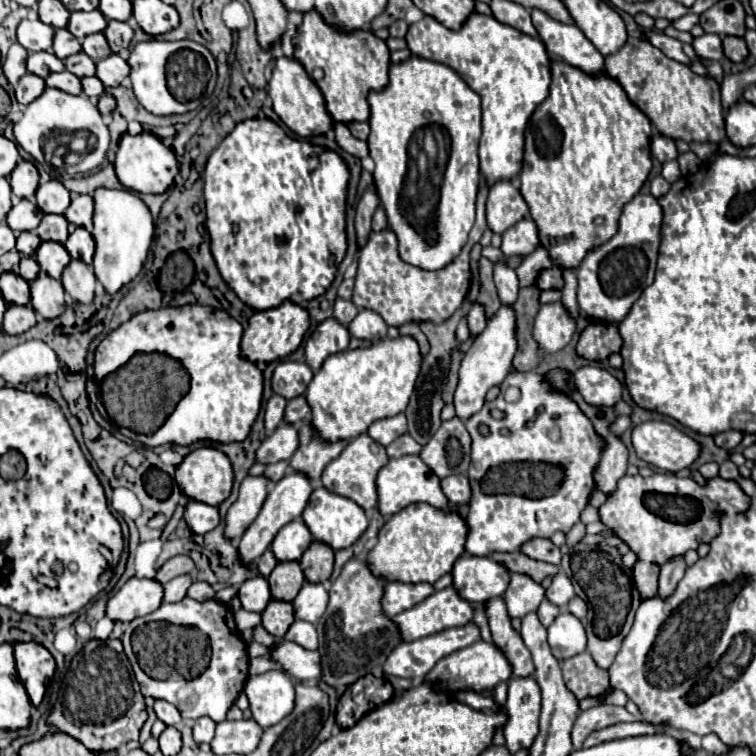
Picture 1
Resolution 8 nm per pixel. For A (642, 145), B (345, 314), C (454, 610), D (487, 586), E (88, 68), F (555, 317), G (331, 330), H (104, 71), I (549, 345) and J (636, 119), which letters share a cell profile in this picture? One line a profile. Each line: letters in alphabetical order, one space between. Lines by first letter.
A J
B
C
D
E
F I
G
H

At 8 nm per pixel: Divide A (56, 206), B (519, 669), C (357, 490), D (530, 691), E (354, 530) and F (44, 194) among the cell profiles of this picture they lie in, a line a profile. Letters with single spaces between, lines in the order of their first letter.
A F
B
C
D
E

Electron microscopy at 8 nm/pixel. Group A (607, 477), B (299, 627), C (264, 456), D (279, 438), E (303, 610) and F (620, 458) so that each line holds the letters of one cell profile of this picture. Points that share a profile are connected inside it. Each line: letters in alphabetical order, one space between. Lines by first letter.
A F
B
C D
E

